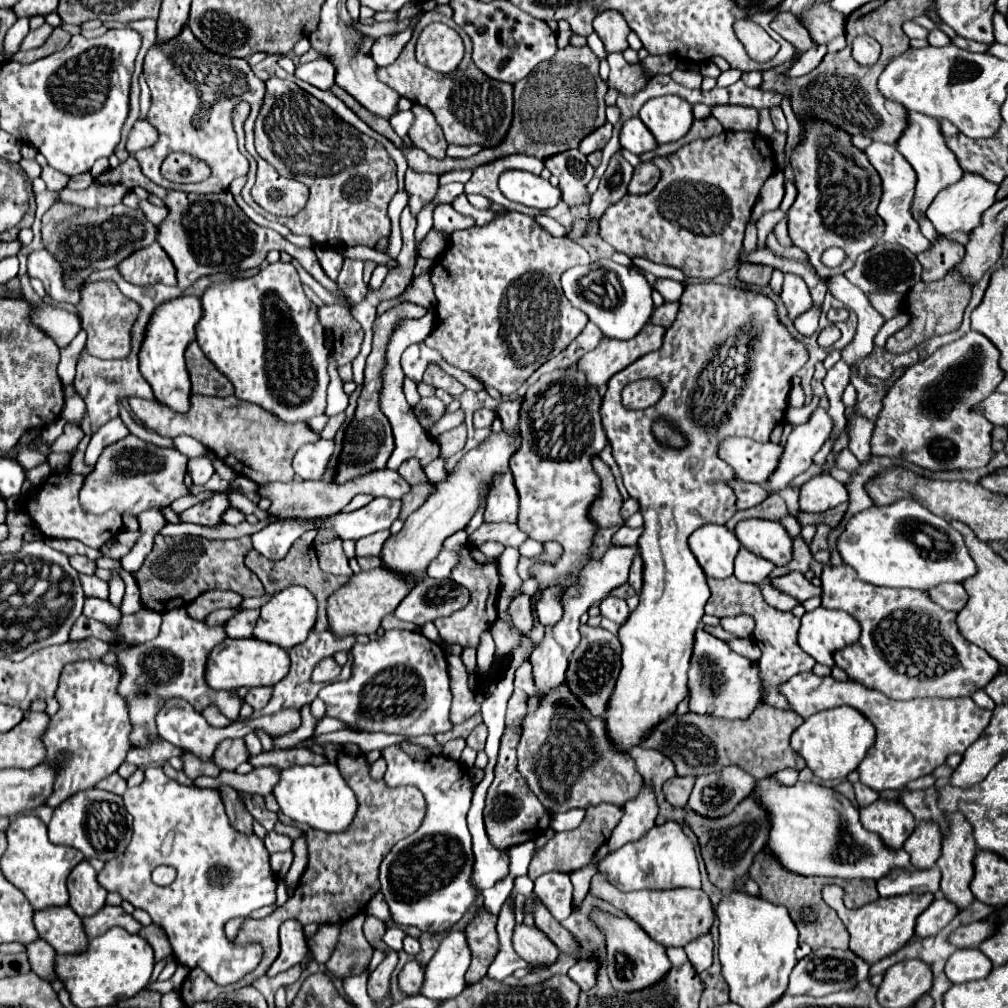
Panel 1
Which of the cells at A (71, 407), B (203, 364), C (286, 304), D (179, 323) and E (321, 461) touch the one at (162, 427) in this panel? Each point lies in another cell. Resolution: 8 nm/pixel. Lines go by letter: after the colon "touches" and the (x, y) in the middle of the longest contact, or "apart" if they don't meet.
A: apart
B: touches (212, 395)
C: touches (266, 411)
D: touches (174, 409)
E: touches (296, 452)

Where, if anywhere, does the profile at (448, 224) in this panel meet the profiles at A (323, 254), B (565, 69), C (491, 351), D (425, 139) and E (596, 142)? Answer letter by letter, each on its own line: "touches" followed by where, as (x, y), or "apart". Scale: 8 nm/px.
A: apart
B: apart
C: touches (460, 229)
D: apart
E: apart

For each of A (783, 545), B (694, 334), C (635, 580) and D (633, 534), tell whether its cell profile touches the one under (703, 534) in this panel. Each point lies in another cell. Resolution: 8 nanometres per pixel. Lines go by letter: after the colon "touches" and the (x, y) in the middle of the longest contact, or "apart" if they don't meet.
A: touches (736, 538)
B: touches (692, 551)
C: apart
D: apart

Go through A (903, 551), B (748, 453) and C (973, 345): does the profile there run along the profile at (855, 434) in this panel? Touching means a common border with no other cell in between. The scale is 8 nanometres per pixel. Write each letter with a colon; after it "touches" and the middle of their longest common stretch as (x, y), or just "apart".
A: apart
B: apart
C: touches (870, 439)

